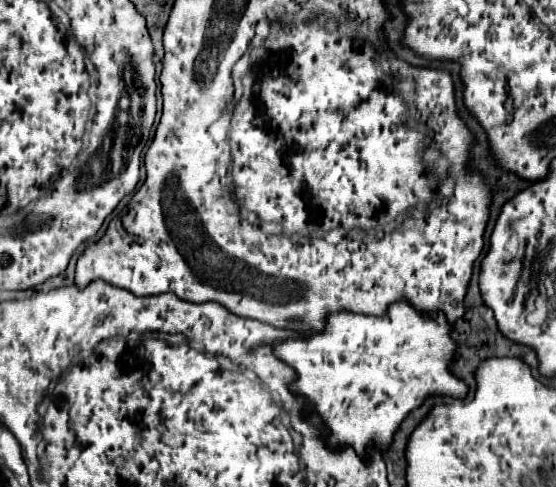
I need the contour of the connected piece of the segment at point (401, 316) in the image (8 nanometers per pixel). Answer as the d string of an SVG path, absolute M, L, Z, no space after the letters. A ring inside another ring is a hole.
M397 302L391 304L389 312L381 318L335 312L329 316L329 328L325 328L323 334L301 334L299 340L277 342L275 352L277 358L295 368L297 382L293 382L291 388L309 398L313 410L321 414L329 428L333 428L333 440L337 440L337 444L349 444L359 452L365 452L365 448L373 442L377 450L383 450L389 446L391 436L403 418L415 410L427 394L445 394L453 398L463 398L467 394L467 384L449 374L449 362L455 350L455 342L449 332L451 326L445 322L445 316L431 320L419 314L413 306Z

